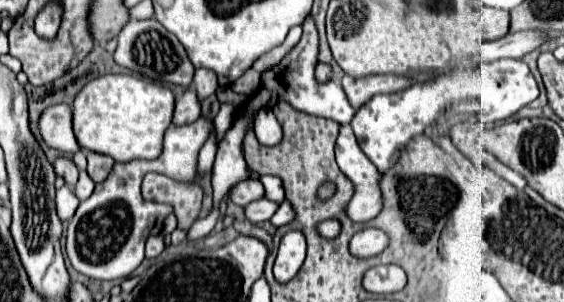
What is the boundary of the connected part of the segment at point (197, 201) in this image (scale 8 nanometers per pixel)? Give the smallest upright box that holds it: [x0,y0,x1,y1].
[142,173,202,231]

